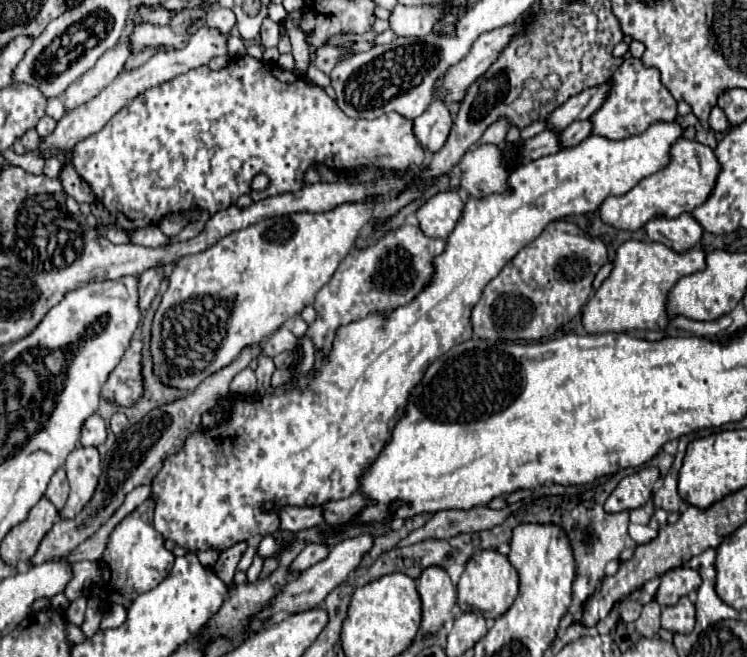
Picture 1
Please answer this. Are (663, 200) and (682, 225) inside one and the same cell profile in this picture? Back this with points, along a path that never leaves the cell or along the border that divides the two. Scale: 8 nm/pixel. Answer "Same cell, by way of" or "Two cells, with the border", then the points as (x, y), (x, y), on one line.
Two cells, with the border (644, 229), (644, 227), (647, 225), (647, 222), (650, 222), (655, 218), (673, 219), (683, 214), (683, 212), (691, 213)

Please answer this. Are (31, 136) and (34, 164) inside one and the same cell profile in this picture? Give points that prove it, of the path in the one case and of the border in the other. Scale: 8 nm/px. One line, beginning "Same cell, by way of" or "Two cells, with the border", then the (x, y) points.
Two cells, with the border (12, 147), (12, 149), (17, 154), (20, 155), (26, 154), (27, 152), (32, 152), (35, 148), (39, 147)

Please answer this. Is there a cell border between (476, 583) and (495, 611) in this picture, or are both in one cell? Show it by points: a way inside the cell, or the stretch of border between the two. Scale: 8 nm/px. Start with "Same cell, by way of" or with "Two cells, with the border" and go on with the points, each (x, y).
Same cell, by way of (499, 588)

